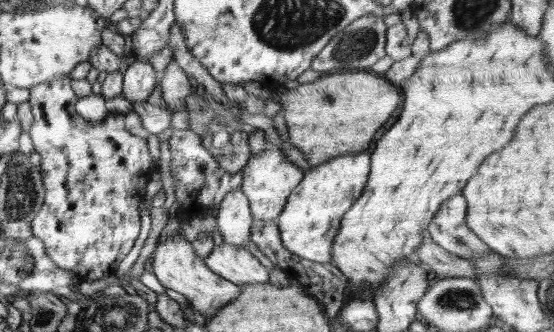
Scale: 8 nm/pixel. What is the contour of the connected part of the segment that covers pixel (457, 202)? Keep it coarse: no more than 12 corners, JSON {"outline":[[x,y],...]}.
{"outline":[[464,196],[447,198],[428,235],[468,262],[488,246],[466,224]]}

